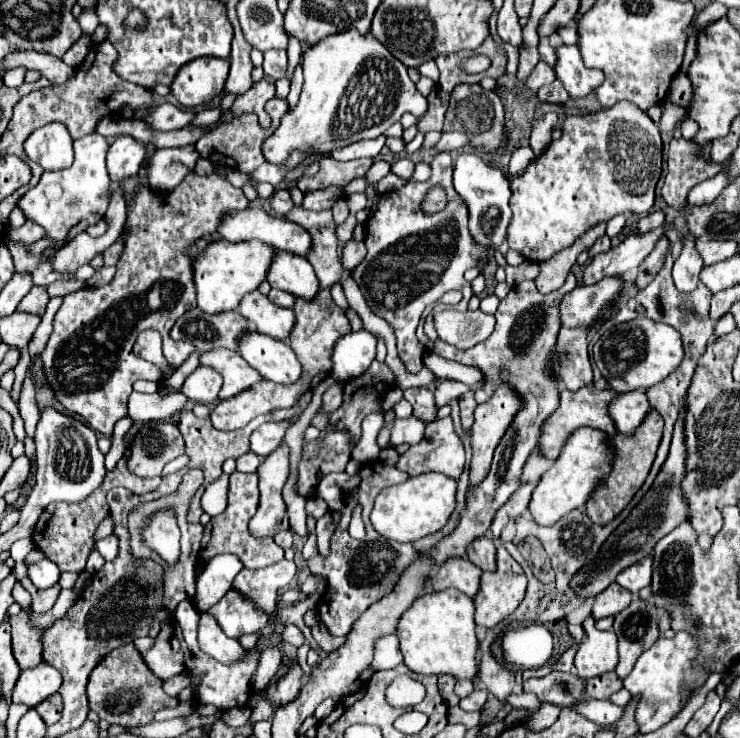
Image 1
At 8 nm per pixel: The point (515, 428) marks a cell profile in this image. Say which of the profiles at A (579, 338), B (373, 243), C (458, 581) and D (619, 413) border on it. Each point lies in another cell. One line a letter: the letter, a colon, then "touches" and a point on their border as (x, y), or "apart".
A: touches (557, 358)
B: touches (418, 324)
C: touches (449, 558)
D: apart

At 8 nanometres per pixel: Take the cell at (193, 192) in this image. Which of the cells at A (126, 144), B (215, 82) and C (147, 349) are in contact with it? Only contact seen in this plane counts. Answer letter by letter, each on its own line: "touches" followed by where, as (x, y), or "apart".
A: touches (127, 177)
B: apart
C: touches (162, 352)

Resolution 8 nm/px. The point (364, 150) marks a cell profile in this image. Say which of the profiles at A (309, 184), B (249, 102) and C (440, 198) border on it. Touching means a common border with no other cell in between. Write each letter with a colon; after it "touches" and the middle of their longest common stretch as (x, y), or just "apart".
A: touches (350, 159)
B: apart
C: apart

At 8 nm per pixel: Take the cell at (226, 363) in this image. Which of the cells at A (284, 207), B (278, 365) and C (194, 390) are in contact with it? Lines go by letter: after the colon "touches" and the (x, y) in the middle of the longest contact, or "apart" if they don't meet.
A: apart
B: touches (249, 364)
C: touches (217, 373)

